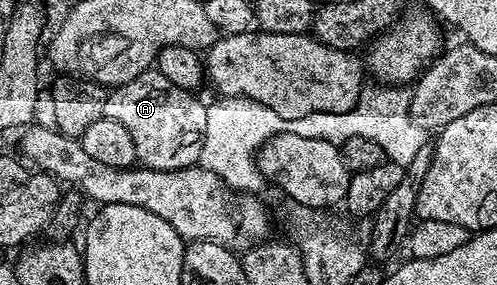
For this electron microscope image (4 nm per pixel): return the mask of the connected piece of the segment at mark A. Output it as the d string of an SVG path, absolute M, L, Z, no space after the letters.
M152 68L146 70L141 76L137 76L137 80L129 80L129 84L121 84L120 86L114 87L108 93L107 99L105 100L105 112L103 116L104 118L117 120L117 124L123 125L129 131L129 136L133 136L133 148L137 148L137 162L140 167L148 170L180 170L186 166L194 166L199 162L201 148L205 140L205 116L207 115L207 108L202 101L199 103L195 98L198 97L192 91L186 90L185 88L177 88L177 84L171 83L170 80L165 80L165 76L161 76L158 69Z

